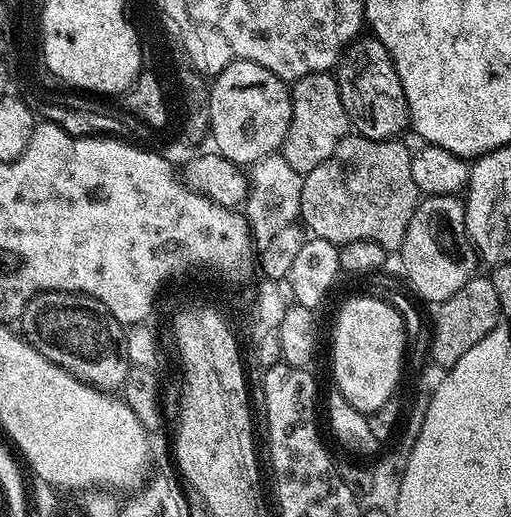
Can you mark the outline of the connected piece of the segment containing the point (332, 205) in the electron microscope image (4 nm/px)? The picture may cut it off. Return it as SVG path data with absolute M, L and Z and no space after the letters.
M359 135L344 137L342 143L338 143L338 147L334 147L334 155L330 155L330 159L326 159L326 163L318 163L318 167L314 167L314 171L303 174L302 203L300 204L299 216L303 228L307 230L311 236L326 239L330 243L337 245L337 247L345 245L346 243L354 243L355 241L373 241L381 245L385 251L399 250L402 239L406 235L406 227L410 227L410 215L414 215L417 205L419 205L422 200L420 189L414 183L414 174L410 172L412 154L413 150L411 148L407 149L407 147L400 142L400 139L379 141L378 139L370 139L369 137L361 137Z

